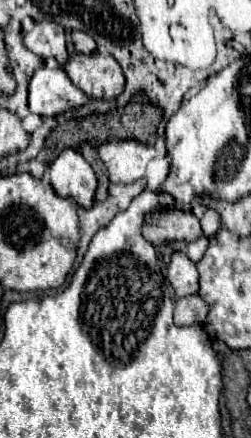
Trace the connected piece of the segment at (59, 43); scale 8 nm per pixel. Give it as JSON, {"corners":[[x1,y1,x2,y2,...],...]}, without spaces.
{"corners":[[40,21,22,37,24,47,40,57,54,57,58,63,64,63,66,53,66,35,64,27,52,21]]}

